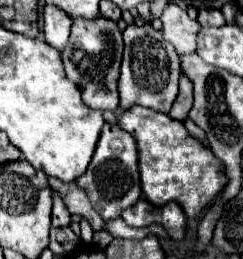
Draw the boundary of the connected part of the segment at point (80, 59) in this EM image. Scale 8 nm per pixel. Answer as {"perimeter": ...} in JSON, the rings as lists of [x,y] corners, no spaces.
{"perimeter":[[[98,16],[94,24],[76,20],[72,24],[70,44],[62,52],[62,62],[66,68],[68,80],[72,80],[80,92],[82,102],[92,110],[110,110],[118,108],[118,76],[120,76],[120,60],[122,60],[122,32],[118,30],[116,22]]]}

